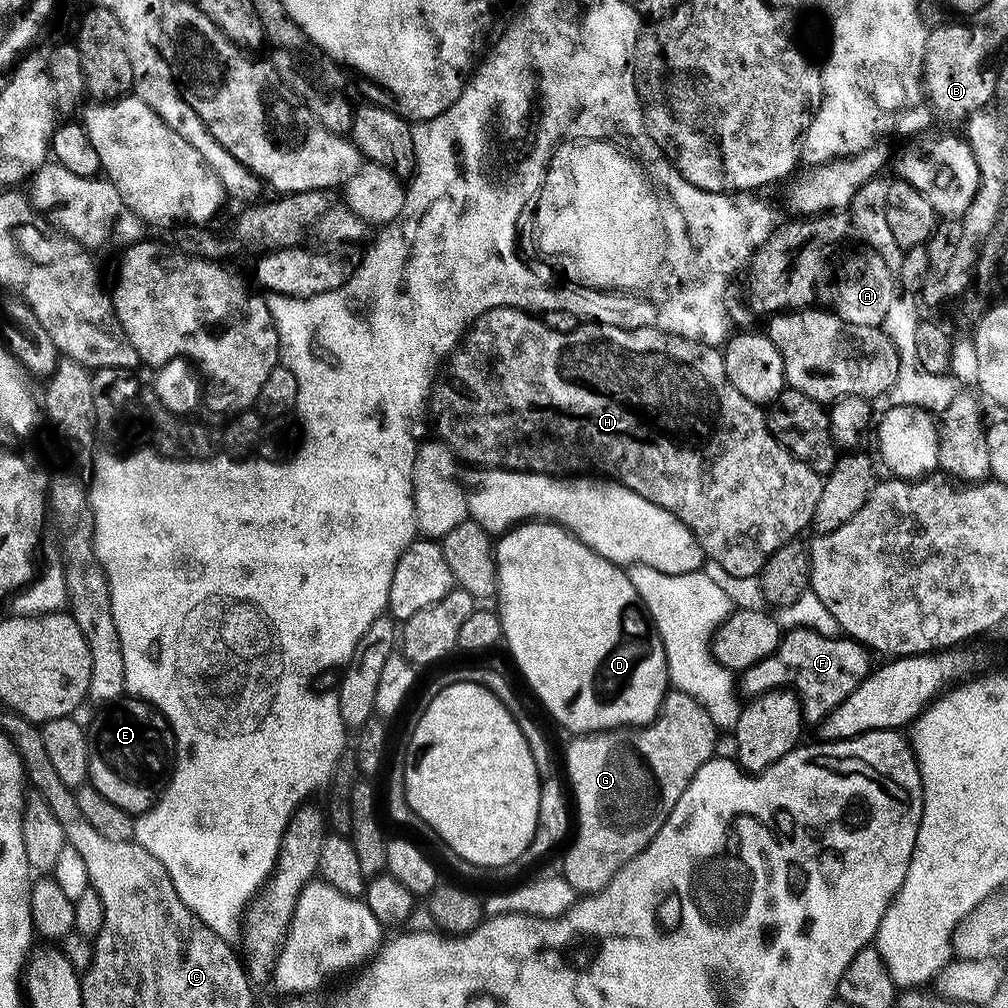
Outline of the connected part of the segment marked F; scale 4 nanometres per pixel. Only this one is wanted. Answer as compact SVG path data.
M790 628L769 656L739 673L738 688L751 698L787 686L799 701L801 717L816 726L868 677L868 656L869 649L843 634L824 636L812 628Z

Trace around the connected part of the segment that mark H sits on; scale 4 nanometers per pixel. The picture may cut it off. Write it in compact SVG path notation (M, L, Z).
M492 308L489 312L484 312L481 316L477 316L476 319L468 325L460 343L456 345L454 351L447 357L442 371L433 379L426 401L426 412L430 417L431 427L432 424L436 427L437 433L435 432L435 435L439 437L443 443L447 444L459 459L461 456L462 459L469 460L472 464L480 464L476 466L479 466L481 469L515 468L521 472L572 474L577 471L576 460L580 464L589 464L592 468L605 468L605 470L608 471L605 473L607 473L611 479L620 481L625 488L633 488L635 492L642 494L642 498L646 498L650 502L662 506L662 510L674 514L674 518L681 520L694 534L694 538L699 542L705 557L707 557L711 563L722 566L722 570L726 570L726 574L730 574L731 576L755 577L757 573L759 573L760 567L767 562L768 556L774 554L774 550L778 550L783 544L795 541L797 537L799 537L796 535L799 534L800 528L807 529L809 527L812 515L814 514L814 506L818 506L818 497L822 495L822 486L824 485L821 473L814 471L810 466L806 466L806 462L802 462L796 456L790 455L789 452L777 442L772 431L768 429L768 418L765 409L759 404L750 402L750 398L742 398L742 394L738 394L738 390L734 390L734 386L730 386L730 382L724 373L724 357L719 347L712 347L698 341L687 340L684 337L679 337L678 334L666 333L654 328L628 329L605 323L584 322L569 332L559 332L558 330L550 330L544 325L544 321L539 315L526 312L523 308Z

